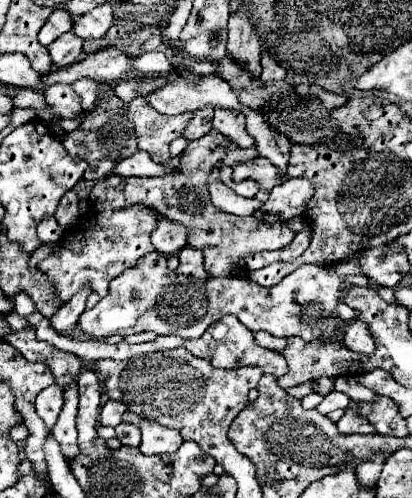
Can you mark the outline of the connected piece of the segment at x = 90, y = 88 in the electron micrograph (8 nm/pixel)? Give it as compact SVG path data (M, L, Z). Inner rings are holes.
M81 78L81 80L77 80L77 82L73 84L73 90L81 96L81 106L83 106L85 110L89 110L89 108L97 102L97 90L99 90L99 86L97 86L95 80Z

